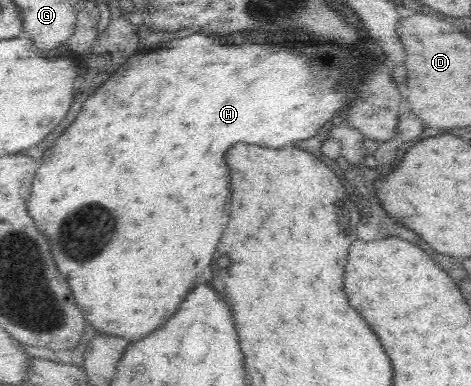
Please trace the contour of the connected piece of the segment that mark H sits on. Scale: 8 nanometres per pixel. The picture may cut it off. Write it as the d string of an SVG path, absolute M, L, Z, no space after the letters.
M230 36L228 40L246 40L242 44L214 44L208 48L160 48L158 52L150 54L132 55L126 64L122 64L88 102L84 102L84 108L80 110L80 116L76 122L54 142L54 146L42 156L40 170L36 172L36 178L32 180L32 191L28 198L28 213L32 215L34 223L40 232L46 234L52 246L52 254L56 260L58 270L66 277L73 300L82 311L86 324L90 324L106 335L126 338L128 342L140 340L152 330L156 330L160 324L164 324L176 310L178 304L184 300L184 296L190 290L190 284L196 286L202 282L204 268L212 262L212 256L218 248L220 236L228 224L230 216L230 168L226 164L226 152L236 142L248 142L268 148L284 148L288 142L298 142L316 136L326 124L330 124L350 101L350 92L346 90L346 72L348 64L346 60L338 62L338 80L326 80L330 78L330 72L336 68L334 64L314 64L318 56L306 56L306 52L300 52L296 48L274 48L266 42L258 40L256 36Z

